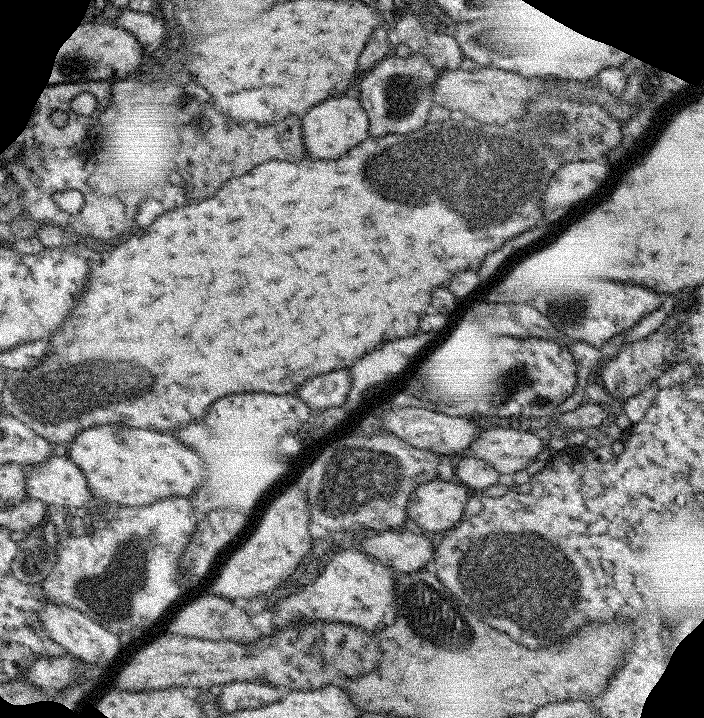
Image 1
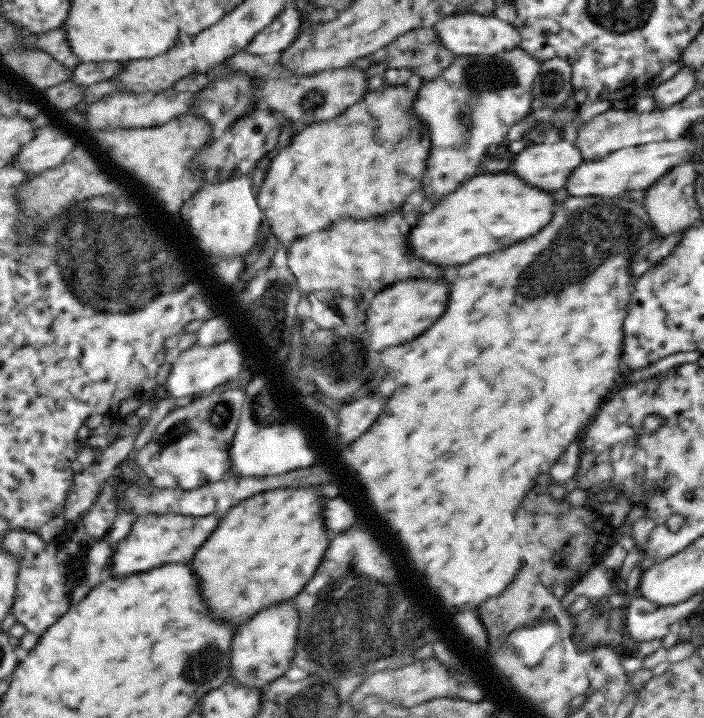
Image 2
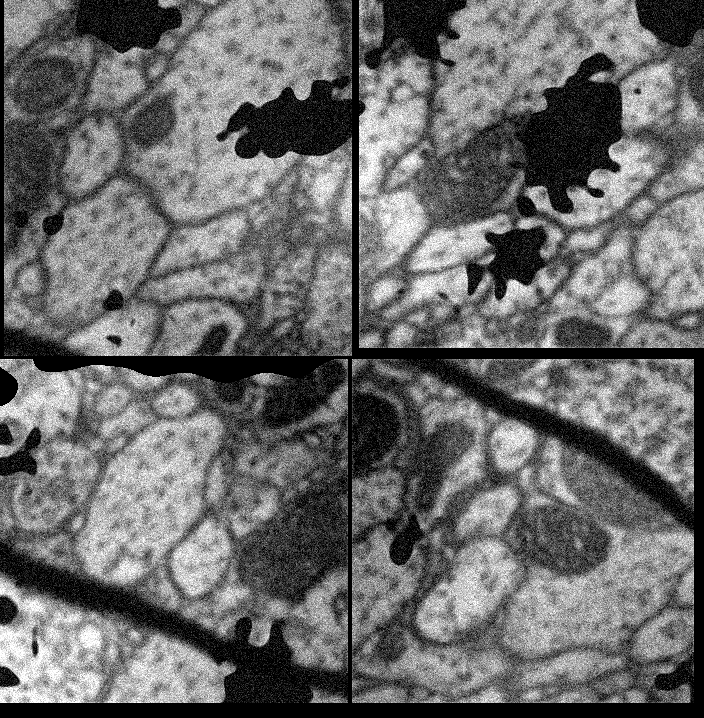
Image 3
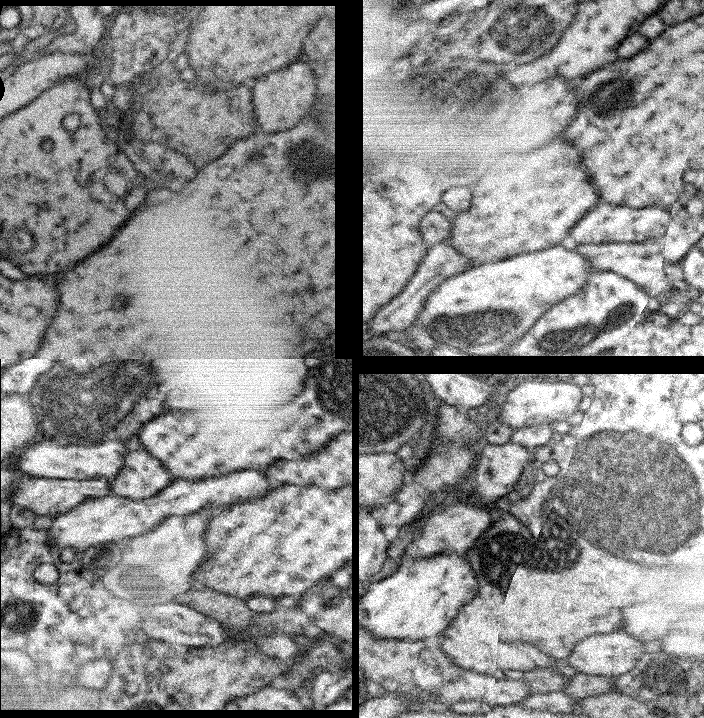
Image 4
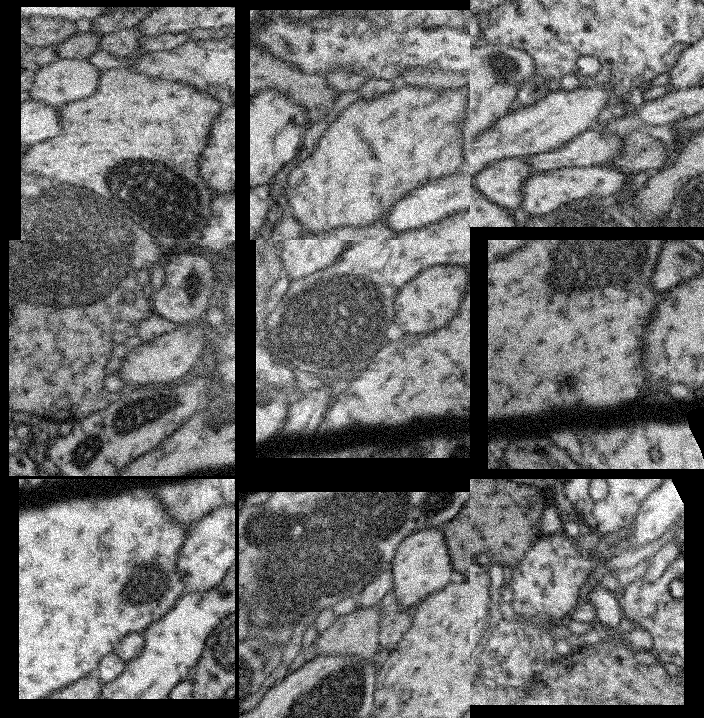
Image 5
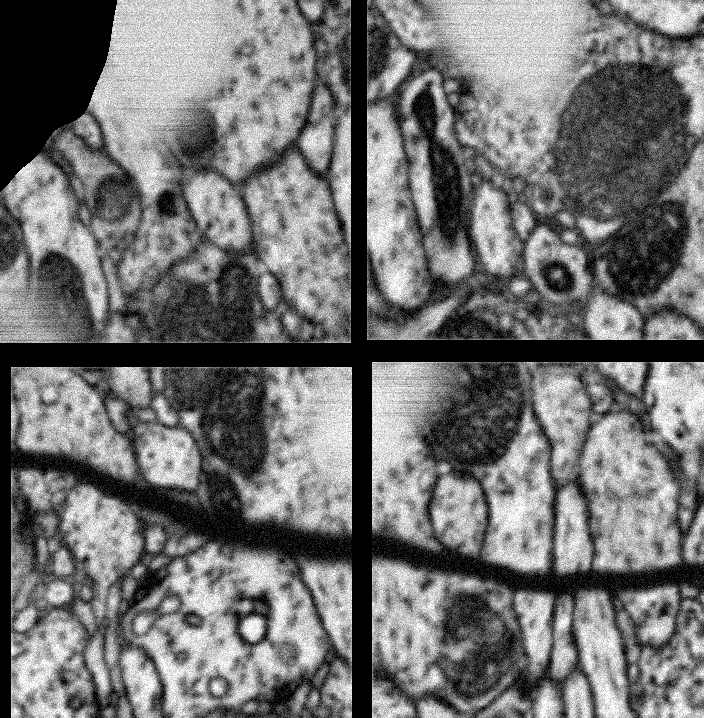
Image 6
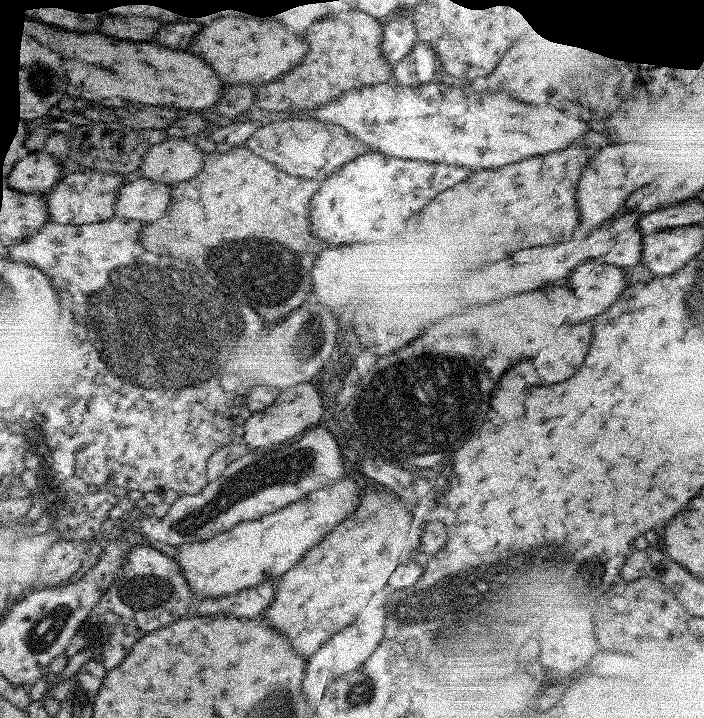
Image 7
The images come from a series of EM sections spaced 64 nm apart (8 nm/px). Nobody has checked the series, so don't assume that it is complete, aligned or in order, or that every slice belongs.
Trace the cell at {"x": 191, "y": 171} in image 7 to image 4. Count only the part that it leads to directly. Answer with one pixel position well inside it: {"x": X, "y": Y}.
{"x": 607, "y": 653}

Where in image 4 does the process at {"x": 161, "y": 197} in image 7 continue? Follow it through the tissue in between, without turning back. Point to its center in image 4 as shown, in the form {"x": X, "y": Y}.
{"x": 645, "y": 620}

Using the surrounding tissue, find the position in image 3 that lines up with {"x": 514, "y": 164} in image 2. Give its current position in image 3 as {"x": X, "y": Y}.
{"x": 559, "y": 242}

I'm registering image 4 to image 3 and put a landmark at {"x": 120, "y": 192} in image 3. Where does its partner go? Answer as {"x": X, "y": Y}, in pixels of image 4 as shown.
{"x": 568, "y": 151}

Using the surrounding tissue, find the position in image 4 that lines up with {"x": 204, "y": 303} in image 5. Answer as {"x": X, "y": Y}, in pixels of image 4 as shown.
{"x": 476, "y": 458}

